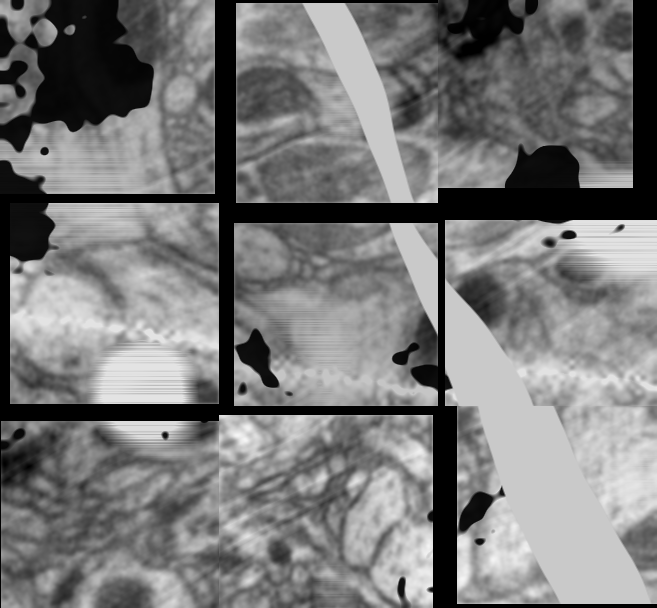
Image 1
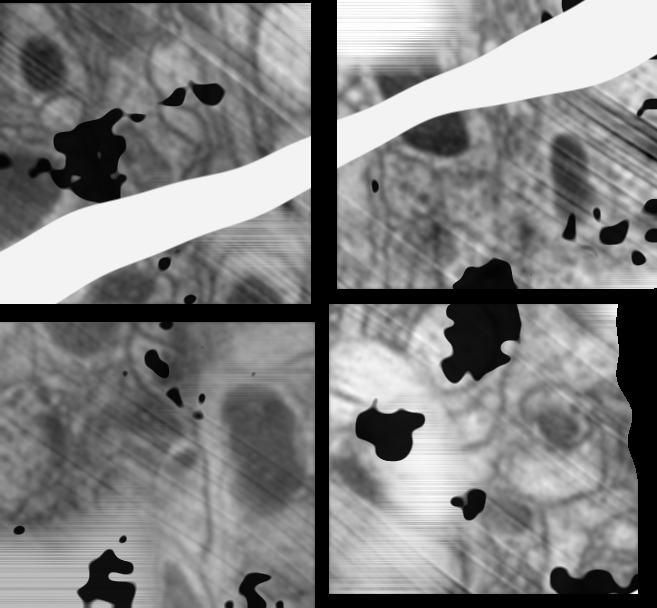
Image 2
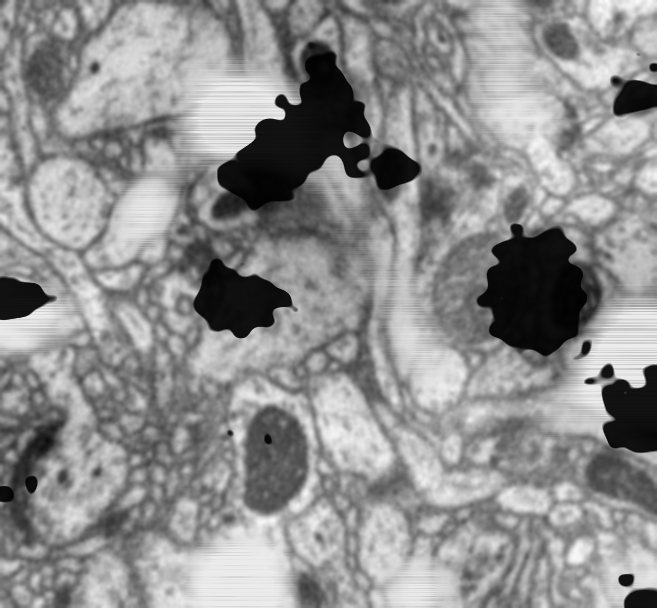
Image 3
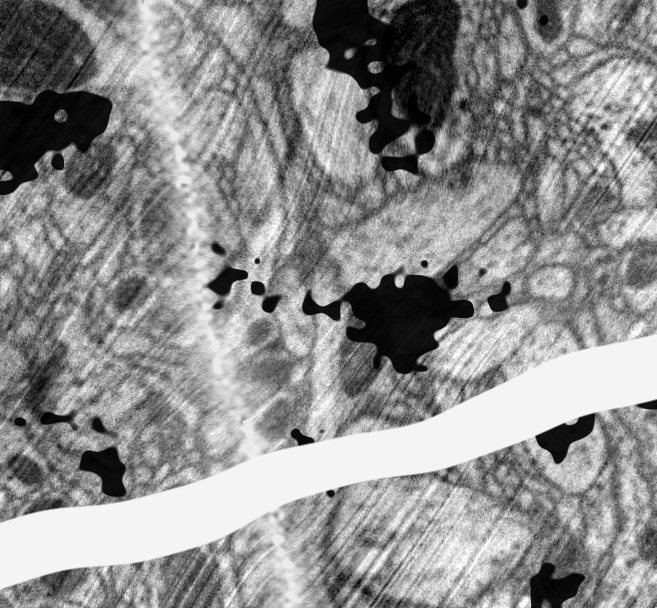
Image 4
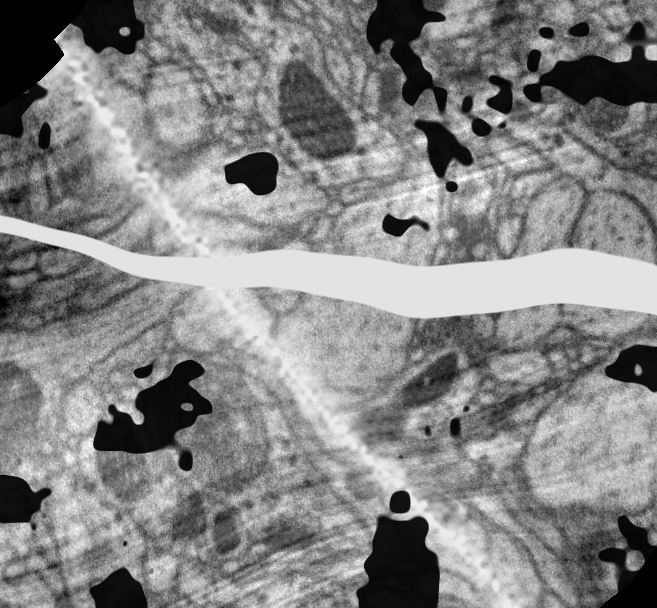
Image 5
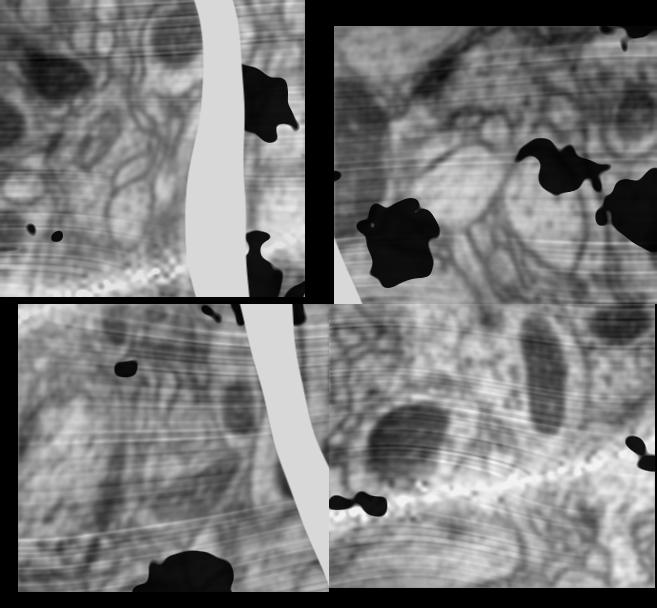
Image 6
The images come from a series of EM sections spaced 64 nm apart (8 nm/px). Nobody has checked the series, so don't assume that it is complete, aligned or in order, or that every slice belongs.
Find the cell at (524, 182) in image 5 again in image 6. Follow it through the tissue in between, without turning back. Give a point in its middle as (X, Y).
(561, 113)

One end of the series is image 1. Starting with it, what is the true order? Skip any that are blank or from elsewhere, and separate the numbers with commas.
1, 5, 3, 4, 2, 6

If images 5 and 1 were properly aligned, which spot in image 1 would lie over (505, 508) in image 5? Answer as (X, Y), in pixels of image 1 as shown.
(614, 334)

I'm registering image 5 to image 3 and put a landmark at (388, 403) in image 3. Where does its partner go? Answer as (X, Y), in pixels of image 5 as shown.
(224, 237)

